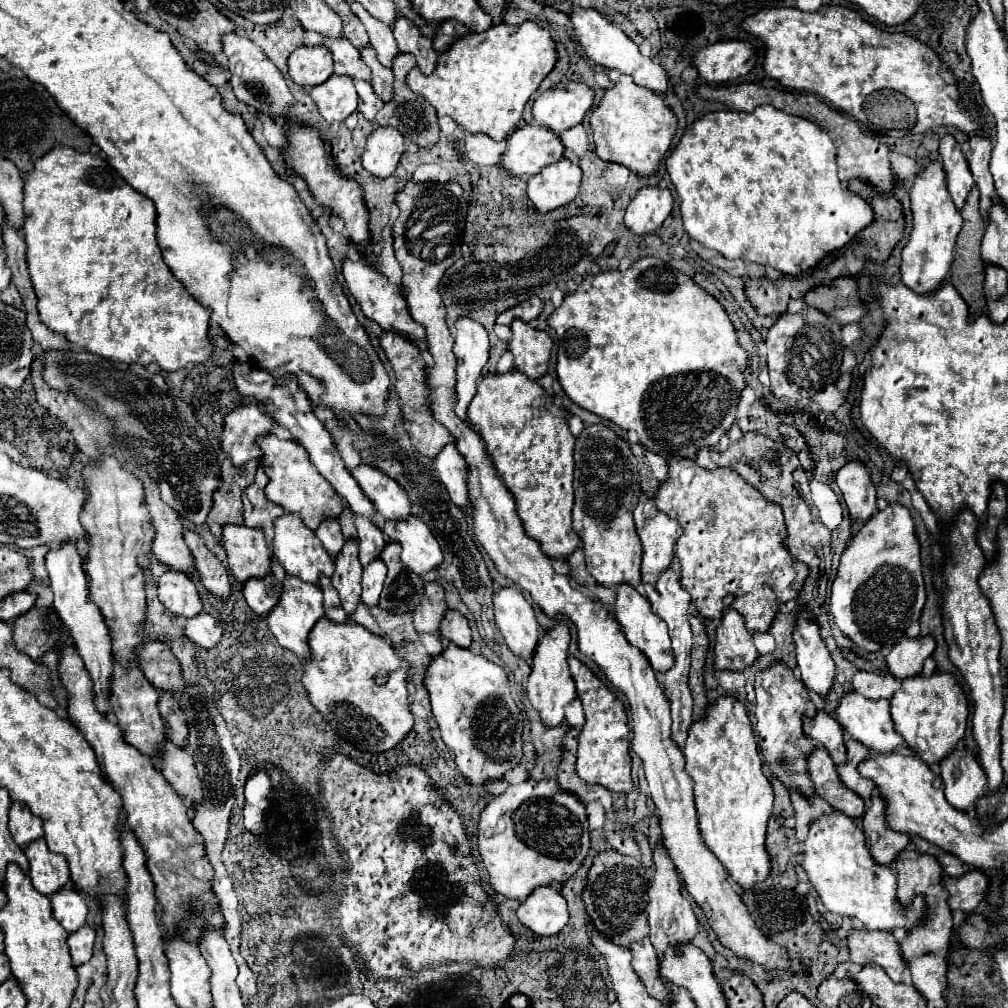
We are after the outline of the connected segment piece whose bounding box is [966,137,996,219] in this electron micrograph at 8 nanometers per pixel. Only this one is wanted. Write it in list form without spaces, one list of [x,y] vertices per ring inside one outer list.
[[[972,137],[970,139],[970,147],[966,151],[966,159],[968,159],[970,171],[974,175],[974,181],[976,181],[978,189],[980,189],[980,211],[982,211],[984,219],[988,215],[992,197],[996,195],[994,179],[992,179],[992,173],[988,169],[990,153],[992,153],[992,141],[988,137]]]

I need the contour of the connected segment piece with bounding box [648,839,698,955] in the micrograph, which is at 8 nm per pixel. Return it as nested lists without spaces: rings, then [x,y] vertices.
[[[658,839],[656,847],[652,849],[652,857],[654,857],[654,865],[656,865],[656,875],[648,889],[648,897],[650,897],[650,913],[648,913],[650,935],[648,937],[654,945],[654,949],[658,951],[658,955],[662,955],[662,951],[668,945],[690,943],[692,937],[698,933],[698,919],[692,911],[690,901],[682,895],[682,877],[680,877],[678,869],[674,867],[662,839]]]

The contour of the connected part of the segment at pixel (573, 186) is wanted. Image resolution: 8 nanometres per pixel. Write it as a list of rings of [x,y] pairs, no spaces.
[[[562,157],[528,179],[528,197],[540,213],[570,203],[580,187],[582,171],[576,163]]]

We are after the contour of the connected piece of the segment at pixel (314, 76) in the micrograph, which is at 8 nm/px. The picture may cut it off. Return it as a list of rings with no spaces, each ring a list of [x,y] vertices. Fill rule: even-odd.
[[[298,47],[288,57],[288,73],[302,87],[320,85],[334,73],[332,55],[326,47]]]

